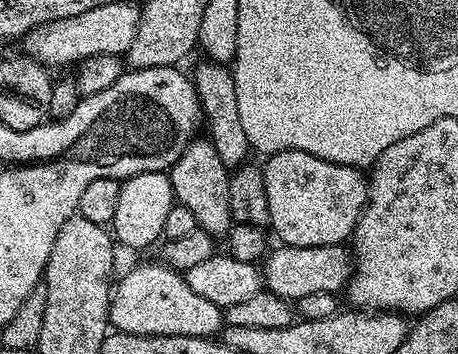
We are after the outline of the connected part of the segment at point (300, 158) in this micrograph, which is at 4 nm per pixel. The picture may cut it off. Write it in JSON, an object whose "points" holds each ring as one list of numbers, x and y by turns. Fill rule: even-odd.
{"points":[[285,150,265,159,262,175,264,192,268,192,269,229,278,233,279,243,288,246,337,246,353,235,366,206,368,189,367,175,359,167,329,162,303,150]]}

